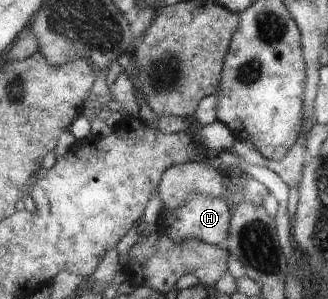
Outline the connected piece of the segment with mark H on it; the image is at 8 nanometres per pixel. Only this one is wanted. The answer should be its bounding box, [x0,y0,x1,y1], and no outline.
[160,194,233,247]

